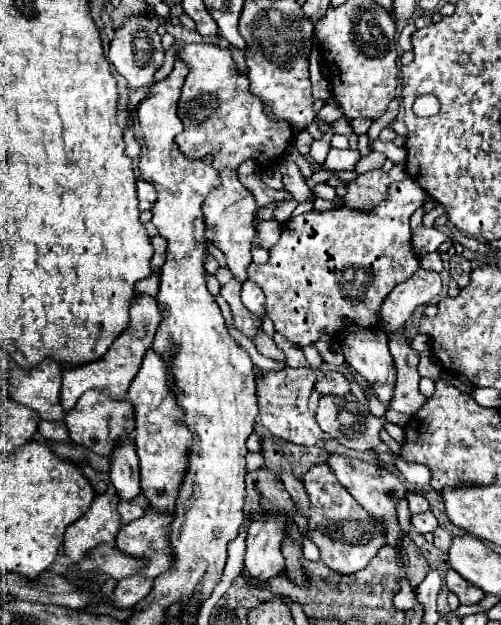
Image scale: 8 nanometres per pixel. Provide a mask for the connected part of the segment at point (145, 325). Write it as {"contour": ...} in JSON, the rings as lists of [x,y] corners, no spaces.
{"contour":[[[136,296],[134,304],[132,304],[132,318],[130,318],[130,328],[126,332],[122,332],[114,344],[110,346],[108,354],[104,356],[104,360],[98,360],[94,364],[86,364],[86,366],[78,366],[78,368],[66,368],[64,370],[64,380],[62,380],[62,406],[68,412],[68,408],[72,408],[76,404],[76,400],[86,392],[86,390],[102,390],[102,392],[110,392],[112,400],[122,400],[124,394],[128,392],[130,382],[134,380],[134,376],[140,370],[140,364],[146,356],[146,350],[150,348],[154,334],[158,330],[158,324],[162,322],[162,314],[158,308],[158,302],[150,296]]]}

